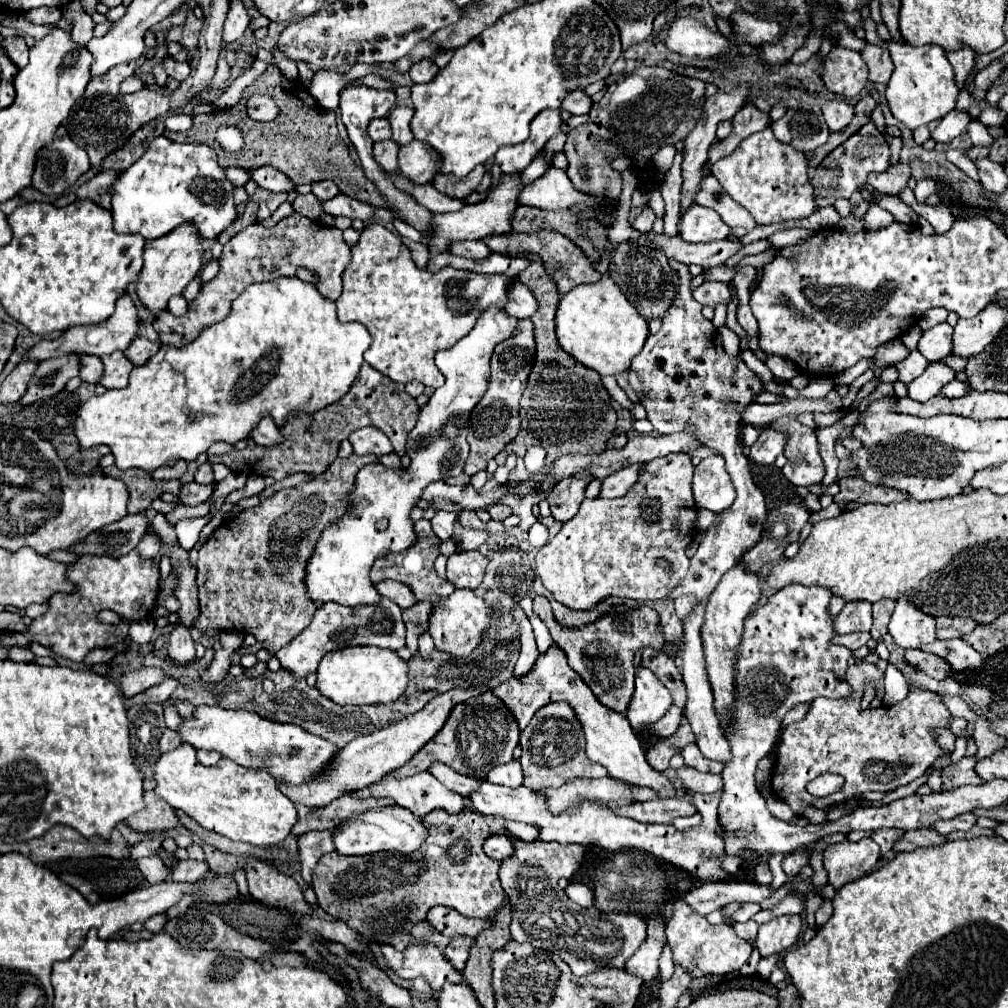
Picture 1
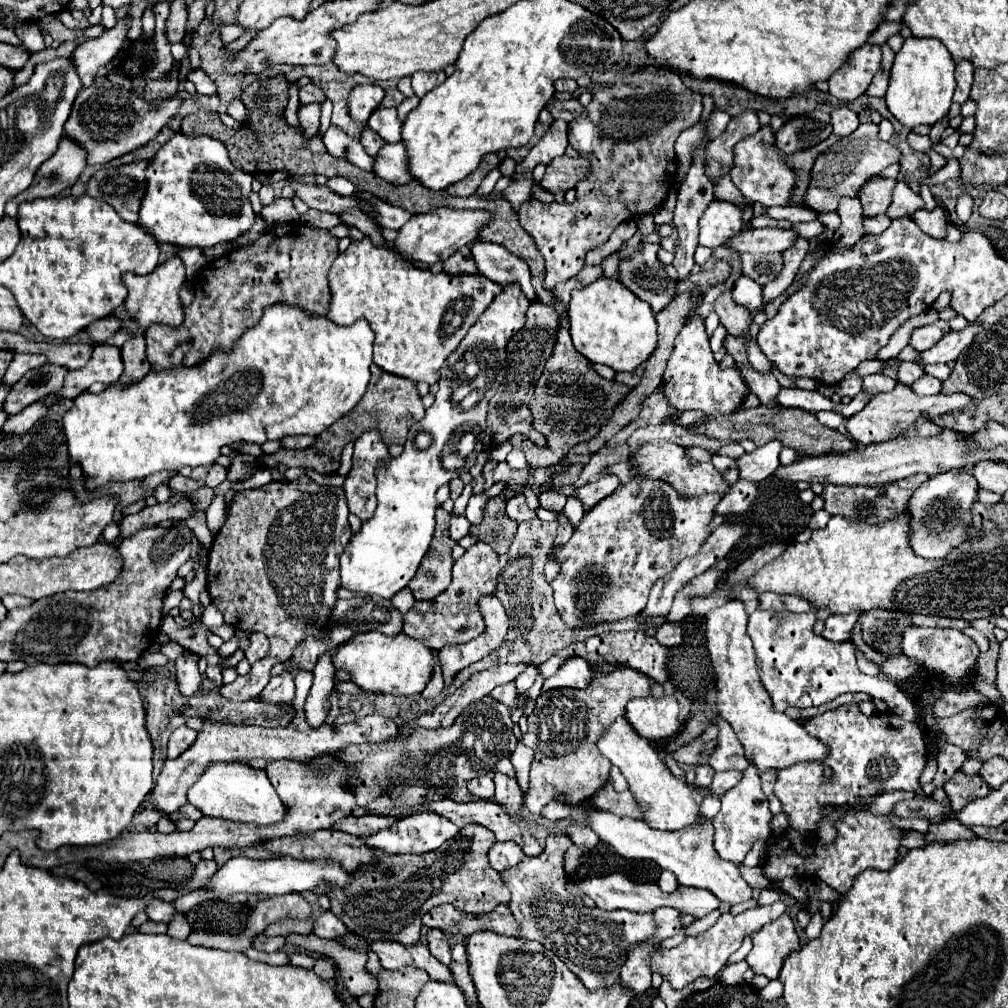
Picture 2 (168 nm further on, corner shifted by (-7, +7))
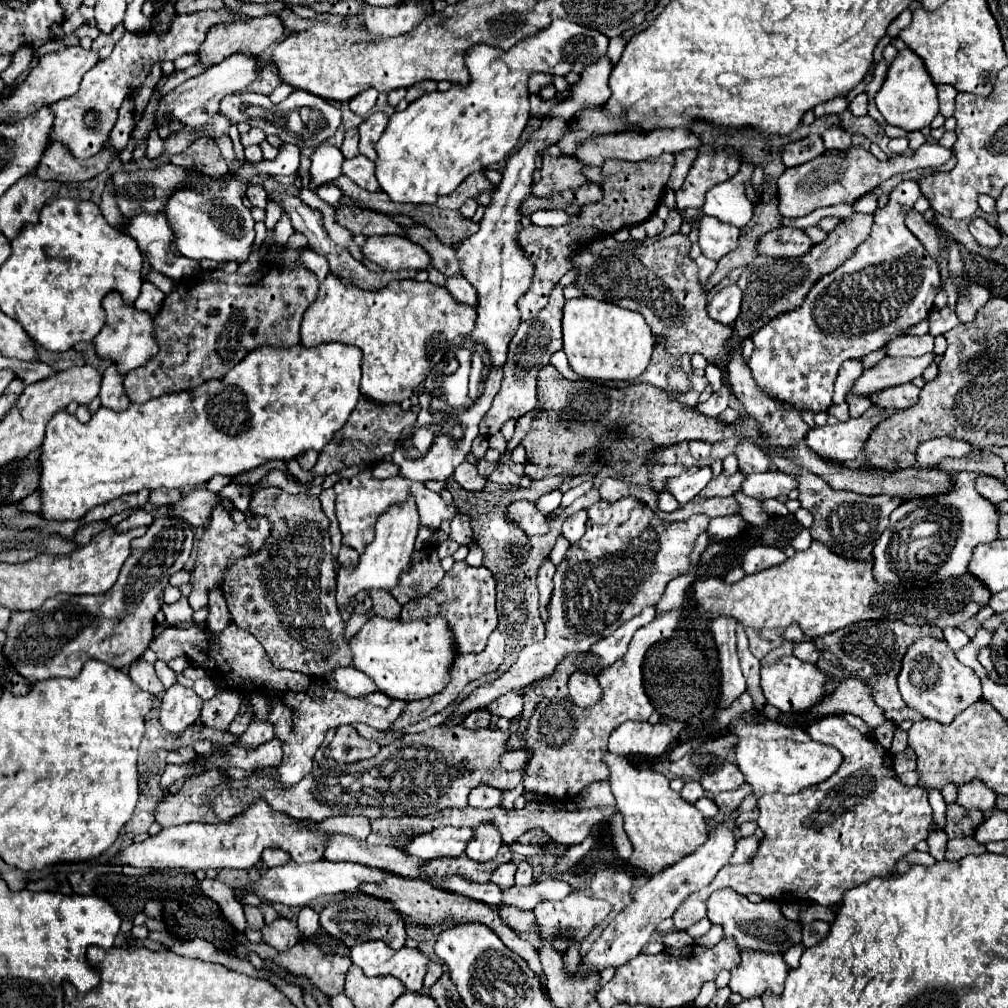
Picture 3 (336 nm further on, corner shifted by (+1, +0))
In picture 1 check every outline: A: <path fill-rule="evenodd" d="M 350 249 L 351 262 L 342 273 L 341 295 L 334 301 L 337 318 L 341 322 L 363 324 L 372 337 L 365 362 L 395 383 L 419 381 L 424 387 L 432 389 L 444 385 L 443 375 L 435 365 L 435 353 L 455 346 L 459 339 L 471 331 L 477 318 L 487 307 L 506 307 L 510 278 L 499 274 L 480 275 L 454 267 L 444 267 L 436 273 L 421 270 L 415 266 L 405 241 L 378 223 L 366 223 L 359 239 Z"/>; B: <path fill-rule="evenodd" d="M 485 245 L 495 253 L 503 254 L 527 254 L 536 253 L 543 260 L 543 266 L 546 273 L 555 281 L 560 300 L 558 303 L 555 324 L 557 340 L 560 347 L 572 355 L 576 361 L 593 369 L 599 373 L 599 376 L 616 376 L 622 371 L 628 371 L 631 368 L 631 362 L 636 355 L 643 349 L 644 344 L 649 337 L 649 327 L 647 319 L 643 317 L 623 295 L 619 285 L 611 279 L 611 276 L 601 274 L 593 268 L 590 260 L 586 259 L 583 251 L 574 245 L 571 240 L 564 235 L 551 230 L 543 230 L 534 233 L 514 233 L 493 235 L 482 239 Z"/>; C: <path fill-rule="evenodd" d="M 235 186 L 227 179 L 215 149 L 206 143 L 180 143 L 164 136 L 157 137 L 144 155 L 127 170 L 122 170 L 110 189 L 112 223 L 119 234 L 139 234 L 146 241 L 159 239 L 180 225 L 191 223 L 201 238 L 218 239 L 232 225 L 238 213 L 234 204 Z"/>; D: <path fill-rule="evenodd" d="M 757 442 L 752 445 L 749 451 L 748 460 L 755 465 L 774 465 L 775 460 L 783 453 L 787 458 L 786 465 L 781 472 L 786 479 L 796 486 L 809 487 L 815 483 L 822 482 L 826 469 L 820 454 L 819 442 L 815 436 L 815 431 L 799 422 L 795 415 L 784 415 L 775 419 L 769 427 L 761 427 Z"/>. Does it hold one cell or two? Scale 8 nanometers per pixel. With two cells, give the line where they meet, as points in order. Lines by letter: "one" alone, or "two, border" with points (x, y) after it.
A: one
B: two, border (602, 275), (594, 282), (579, 284), (560, 296)
C: one
D: two, border (769, 427), (773, 427), (786, 435), (783, 452)

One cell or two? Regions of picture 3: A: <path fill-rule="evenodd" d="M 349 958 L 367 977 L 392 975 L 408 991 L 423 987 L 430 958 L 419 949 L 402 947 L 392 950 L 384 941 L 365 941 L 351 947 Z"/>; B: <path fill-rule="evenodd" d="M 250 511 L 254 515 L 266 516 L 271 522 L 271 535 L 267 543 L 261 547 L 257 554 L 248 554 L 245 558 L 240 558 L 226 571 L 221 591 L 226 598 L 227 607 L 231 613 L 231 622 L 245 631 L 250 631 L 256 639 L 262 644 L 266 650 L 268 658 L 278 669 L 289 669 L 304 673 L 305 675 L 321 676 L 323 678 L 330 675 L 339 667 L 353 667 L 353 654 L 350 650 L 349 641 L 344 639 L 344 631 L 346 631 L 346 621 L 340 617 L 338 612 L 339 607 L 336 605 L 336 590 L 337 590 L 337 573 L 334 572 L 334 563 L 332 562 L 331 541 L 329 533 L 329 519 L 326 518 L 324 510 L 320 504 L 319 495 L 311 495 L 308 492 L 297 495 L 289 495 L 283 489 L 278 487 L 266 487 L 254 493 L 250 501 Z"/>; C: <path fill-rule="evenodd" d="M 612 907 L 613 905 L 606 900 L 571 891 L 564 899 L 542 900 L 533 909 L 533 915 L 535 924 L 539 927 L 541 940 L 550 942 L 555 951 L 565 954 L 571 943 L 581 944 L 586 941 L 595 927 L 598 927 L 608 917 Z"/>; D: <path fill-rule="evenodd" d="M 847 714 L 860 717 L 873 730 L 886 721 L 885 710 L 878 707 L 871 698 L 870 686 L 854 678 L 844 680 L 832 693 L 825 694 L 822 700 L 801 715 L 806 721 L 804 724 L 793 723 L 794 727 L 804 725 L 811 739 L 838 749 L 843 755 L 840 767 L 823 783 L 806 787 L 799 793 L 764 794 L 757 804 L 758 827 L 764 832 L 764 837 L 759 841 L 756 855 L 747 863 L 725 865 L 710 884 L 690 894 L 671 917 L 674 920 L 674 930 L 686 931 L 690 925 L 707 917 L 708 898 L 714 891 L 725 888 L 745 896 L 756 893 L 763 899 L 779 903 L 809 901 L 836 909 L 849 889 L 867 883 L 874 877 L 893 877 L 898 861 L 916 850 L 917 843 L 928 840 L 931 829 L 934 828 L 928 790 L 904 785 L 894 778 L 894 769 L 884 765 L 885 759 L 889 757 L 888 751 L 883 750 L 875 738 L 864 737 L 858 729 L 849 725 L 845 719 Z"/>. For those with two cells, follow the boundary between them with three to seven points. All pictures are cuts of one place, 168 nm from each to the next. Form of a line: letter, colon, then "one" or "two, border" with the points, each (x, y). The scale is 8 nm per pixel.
A: one
B: one
C: one
D: two, border (844, 716), (837, 714), (826, 715), (805, 727)

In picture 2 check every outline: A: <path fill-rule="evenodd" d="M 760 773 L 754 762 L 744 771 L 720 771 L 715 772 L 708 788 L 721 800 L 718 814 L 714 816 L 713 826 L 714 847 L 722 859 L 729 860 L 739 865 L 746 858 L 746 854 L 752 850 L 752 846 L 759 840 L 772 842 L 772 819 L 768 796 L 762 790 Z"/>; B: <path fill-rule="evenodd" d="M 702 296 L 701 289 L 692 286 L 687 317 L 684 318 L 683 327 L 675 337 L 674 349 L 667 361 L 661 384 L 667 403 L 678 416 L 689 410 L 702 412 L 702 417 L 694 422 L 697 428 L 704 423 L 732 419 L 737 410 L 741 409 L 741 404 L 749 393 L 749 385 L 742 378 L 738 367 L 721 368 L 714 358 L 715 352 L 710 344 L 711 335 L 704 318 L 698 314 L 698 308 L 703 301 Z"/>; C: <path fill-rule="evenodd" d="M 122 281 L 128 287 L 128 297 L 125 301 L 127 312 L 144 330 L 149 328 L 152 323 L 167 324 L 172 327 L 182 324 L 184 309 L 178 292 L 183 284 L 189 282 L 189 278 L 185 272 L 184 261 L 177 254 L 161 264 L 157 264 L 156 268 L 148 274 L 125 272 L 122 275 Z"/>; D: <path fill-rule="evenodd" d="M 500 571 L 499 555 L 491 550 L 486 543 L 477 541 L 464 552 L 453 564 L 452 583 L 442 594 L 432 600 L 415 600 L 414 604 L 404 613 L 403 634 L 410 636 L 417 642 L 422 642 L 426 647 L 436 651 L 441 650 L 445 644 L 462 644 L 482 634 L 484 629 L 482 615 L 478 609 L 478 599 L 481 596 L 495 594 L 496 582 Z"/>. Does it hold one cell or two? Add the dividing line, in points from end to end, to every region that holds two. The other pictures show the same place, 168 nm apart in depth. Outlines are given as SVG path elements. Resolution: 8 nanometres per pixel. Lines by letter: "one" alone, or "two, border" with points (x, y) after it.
A: two, border (742, 771), (737, 782), (719, 797)
B: one
C: one
D: one

